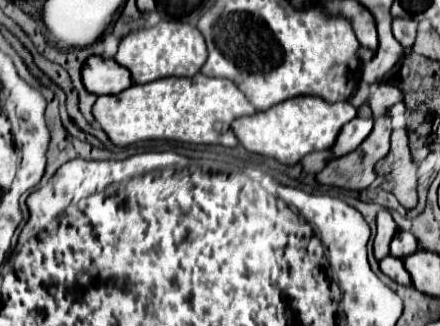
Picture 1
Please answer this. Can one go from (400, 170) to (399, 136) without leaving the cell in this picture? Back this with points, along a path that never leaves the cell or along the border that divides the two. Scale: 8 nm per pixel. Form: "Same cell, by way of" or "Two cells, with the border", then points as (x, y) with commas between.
Same cell, by way of (403, 153)

